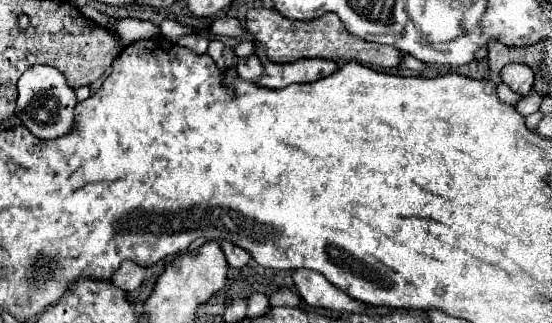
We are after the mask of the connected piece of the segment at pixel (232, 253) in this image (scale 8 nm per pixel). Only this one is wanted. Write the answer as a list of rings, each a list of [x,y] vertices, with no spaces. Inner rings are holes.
[[[219,241],[219,245],[221,245],[221,249],[223,249],[225,257],[227,257],[229,267],[243,267],[249,261],[249,257],[251,257],[245,249],[233,245],[231,241]]]

